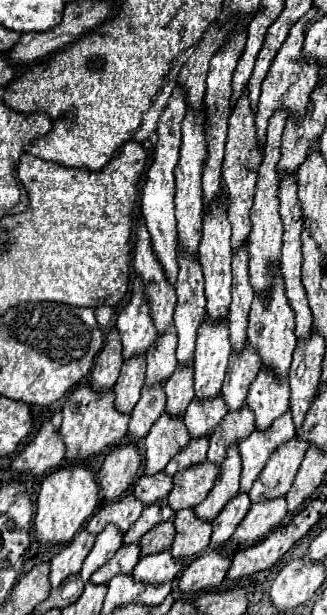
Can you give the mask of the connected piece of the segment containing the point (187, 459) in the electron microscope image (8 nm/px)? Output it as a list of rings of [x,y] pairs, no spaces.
[[[201,436],[201,440],[189,440],[185,452],[177,454],[165,468],[165,472],[169,476],[173,476],[175,472],[179,472],[181,468],[189,468],[193,464],[199,464],[205,460],[207,454],[207,446],[209,446],[209,436]]]

